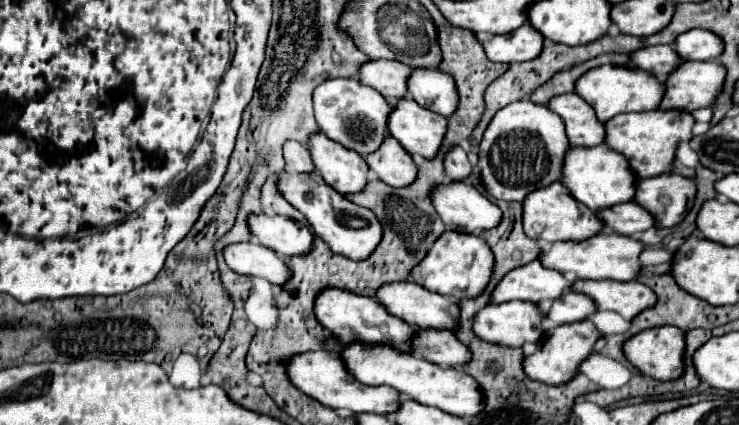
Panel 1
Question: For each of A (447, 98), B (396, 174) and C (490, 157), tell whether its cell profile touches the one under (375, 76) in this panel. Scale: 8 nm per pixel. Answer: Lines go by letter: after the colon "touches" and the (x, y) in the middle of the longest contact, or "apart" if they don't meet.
A: touches (407, 82)
B: apart
C: apart

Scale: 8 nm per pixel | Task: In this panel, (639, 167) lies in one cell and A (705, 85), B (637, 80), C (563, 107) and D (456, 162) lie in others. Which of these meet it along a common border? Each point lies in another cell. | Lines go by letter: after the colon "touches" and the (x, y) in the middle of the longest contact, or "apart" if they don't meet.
A: touches (675, 109)
B: touches (631, 112)
C: touches (605, 133)
D: apart

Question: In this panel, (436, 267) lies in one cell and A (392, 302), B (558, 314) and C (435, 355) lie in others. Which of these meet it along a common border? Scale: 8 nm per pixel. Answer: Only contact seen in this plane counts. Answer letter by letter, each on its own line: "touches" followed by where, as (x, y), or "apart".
A: touches (433, 291)
B: apart
C: apart

